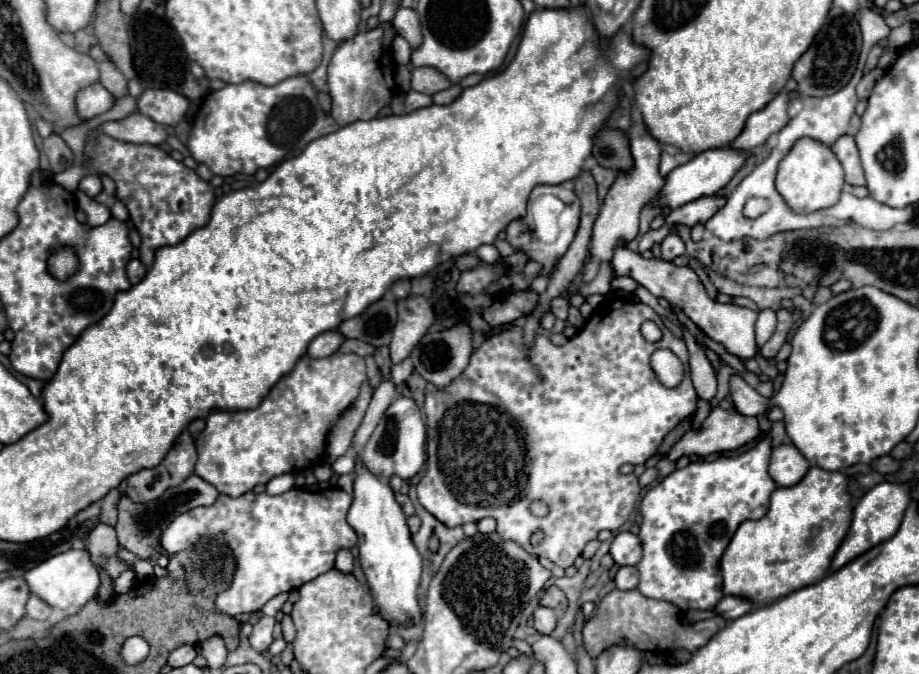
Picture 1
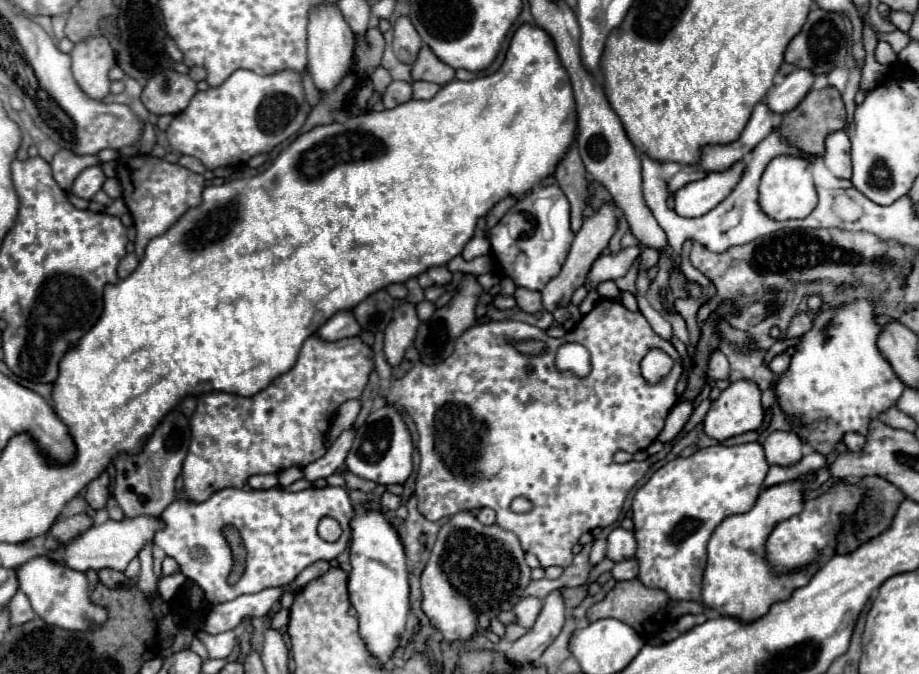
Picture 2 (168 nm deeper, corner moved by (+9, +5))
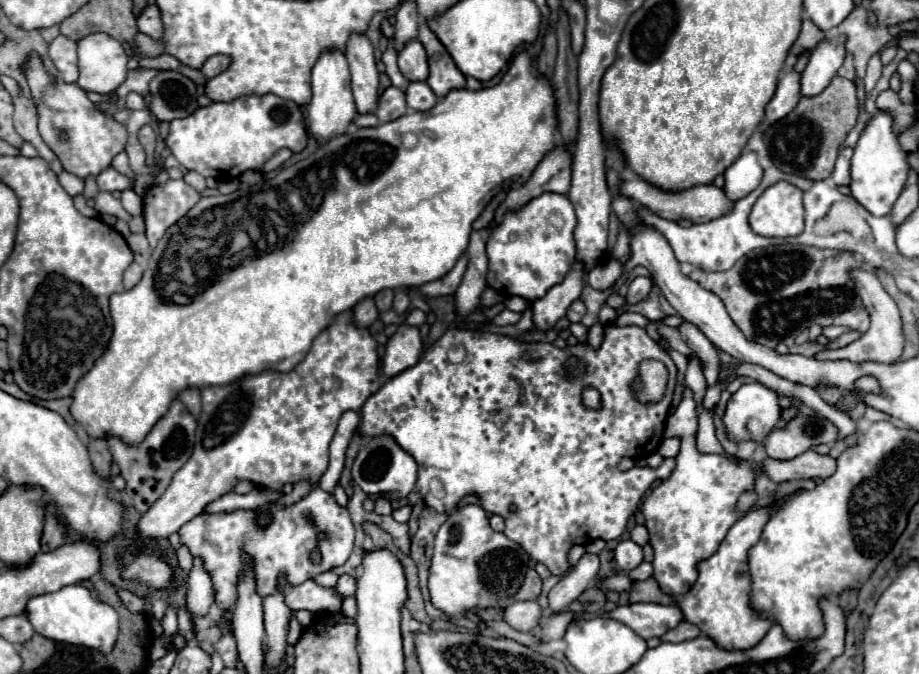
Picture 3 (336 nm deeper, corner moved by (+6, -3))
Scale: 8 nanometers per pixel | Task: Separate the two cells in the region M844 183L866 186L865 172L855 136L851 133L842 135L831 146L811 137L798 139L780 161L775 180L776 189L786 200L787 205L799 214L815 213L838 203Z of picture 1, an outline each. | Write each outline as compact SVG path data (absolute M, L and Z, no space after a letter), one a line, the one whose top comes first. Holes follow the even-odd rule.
M851 133L844 134L831 146L836 157L842 163L845 183L866 186L865 172L856 146L855 136Z
M802 137L796 141L780 161L775 180L776 189L786 200L787 205L799 214L815 213L838 203L844 183L842 163L836 157L832 146L811 137Z

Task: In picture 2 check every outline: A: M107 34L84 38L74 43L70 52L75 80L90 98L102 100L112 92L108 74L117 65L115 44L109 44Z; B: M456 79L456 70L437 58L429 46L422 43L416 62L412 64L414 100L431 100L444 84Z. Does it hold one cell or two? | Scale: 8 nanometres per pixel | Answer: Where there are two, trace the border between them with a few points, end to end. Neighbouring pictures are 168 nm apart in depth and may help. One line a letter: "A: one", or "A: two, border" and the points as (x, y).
A: one
B: two, border (412, 81), (423, 79), (442, 86)

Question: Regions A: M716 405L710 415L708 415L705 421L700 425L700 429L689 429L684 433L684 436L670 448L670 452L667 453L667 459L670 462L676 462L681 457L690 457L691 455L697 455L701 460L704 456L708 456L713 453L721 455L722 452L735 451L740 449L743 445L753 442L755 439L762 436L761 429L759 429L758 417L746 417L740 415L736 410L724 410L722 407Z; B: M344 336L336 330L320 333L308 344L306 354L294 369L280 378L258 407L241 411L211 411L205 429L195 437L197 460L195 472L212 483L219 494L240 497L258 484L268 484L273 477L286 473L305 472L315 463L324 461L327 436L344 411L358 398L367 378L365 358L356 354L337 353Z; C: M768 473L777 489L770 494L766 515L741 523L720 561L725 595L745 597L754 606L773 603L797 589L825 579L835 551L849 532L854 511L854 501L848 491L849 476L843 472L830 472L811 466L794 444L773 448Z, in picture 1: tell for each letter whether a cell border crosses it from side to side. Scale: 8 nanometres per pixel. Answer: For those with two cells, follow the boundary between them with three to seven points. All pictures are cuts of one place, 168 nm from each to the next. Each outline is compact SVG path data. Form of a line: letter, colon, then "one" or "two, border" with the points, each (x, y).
A: one
B: two, border (336, 352), (319, 358), (313, 358), (306, 354)
C: two, border (810, 465), (800, 480), (790, 486), (777, 487)

